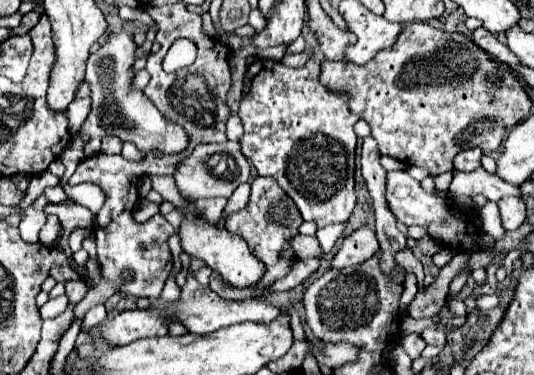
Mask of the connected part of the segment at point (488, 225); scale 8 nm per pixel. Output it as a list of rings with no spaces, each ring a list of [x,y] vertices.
[[[486,202],[486,204],[482,206],[482,210],[480,210],[480,218],[482,218],[482,222],[484,222],[484,230],[486,230],[492,238],[496,238],[496,240],[504,238],[506,230],[504,230],[502,224],[500,224],[500,212],[498,212],[498,204],[496,204],[496,202]]]

